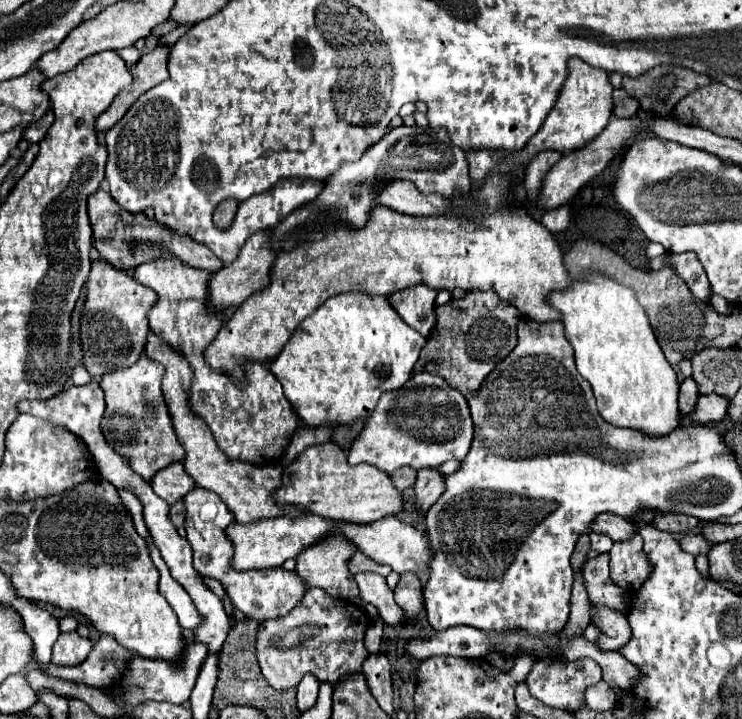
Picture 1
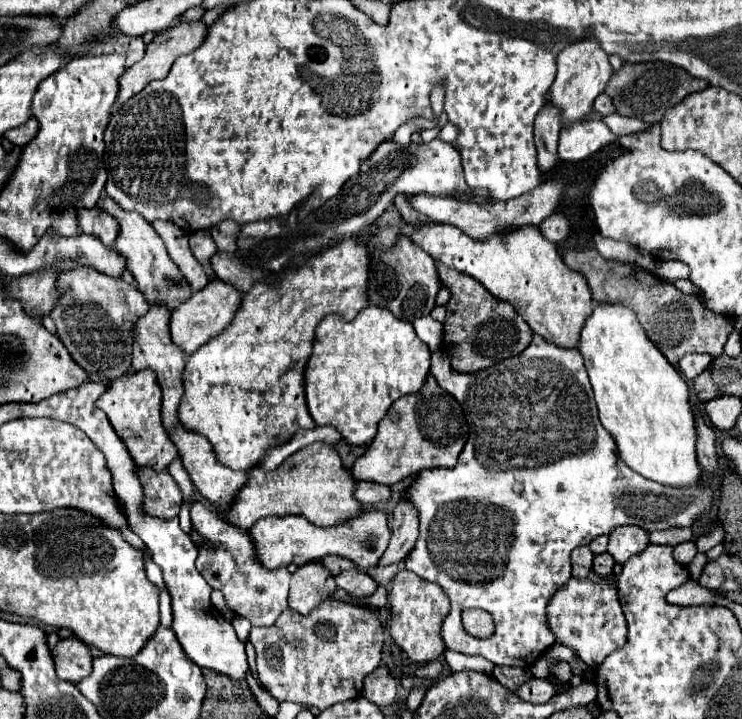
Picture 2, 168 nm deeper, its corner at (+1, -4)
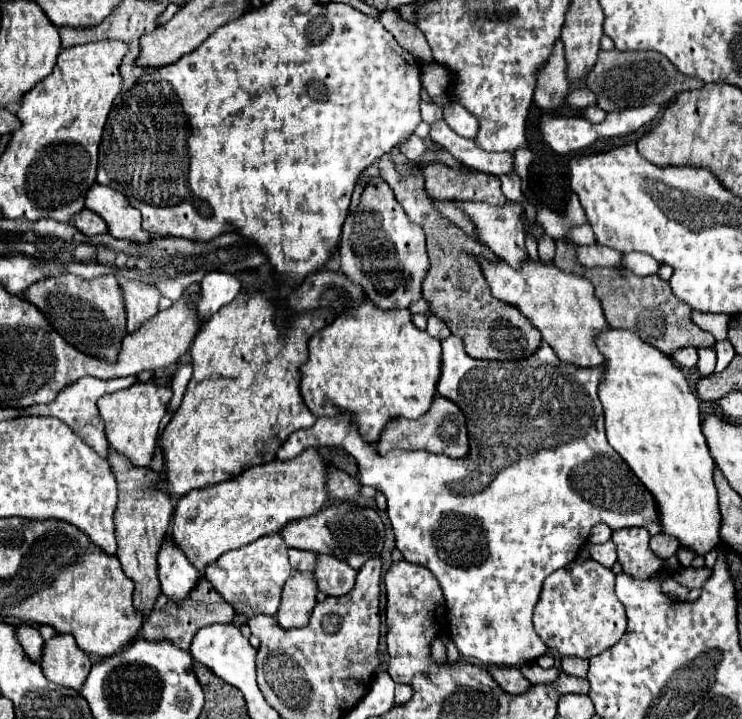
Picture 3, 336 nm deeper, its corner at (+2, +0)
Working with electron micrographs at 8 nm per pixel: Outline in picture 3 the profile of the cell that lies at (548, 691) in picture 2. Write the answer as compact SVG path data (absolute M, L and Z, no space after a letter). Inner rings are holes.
M503 666L503 668L491 668L491 676L497 682L497 686L501 690L505 690L507 694L523 694L531 684L523 678L523 674L519 672L519 668L513 666Z

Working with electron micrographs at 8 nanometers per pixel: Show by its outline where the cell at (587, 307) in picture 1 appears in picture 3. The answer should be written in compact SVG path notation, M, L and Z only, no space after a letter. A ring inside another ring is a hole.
M631 330L601 332L597 336L597 346L605 354L605 380L599 386L599 398L605 410L607 440L615 452L627 462L633 474L643 482L643 486L653 494L661 532L679 540L681 546L691 548L695 554L705 556L719 544L721 512L717 504L717 488L713 482L715 462L709 454L707 440L701 432L701 412L699 400L691 394L683 372L657 348L641 342Z

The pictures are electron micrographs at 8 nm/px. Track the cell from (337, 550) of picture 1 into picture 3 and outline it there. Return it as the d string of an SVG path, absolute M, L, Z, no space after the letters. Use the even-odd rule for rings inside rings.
M295 572L283 586L281 604L275 614L277 624L283 630L307 626L313 606L317 604L315 594L317 594L317 586L315 586L313 574Z

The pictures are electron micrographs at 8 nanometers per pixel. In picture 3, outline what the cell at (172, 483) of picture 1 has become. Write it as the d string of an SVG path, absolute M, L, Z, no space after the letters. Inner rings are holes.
M109 452L107 456L111 464L111 472L117 480L119 500L115 508L115 534L117 534L117 558L123 566L123 572L135 582L133 606L137 612L147 618L155 606L157 596L161 594L161 582L157 574L157 554L163 538L169 534L169 522L173 516L173 500L153 486L159 482L159 474L149 468L133 466L125 456L117 452Z

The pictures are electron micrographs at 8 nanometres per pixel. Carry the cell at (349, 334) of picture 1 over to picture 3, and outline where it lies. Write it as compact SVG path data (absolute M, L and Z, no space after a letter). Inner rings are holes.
M365 302L347 314L339 314L309 340L309 360L299 372L299 392L313 416L337 416L339 410L347 410L353 414L361 436L375 444L391 420L421 418L431 408L441 378L441 342L417 330L409 310L381 310L373 302Z

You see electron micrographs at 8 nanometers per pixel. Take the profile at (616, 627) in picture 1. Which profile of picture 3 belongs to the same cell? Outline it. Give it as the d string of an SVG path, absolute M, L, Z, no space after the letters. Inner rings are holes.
M575 560L549 574L533 610L533 628L549 652L591 658L615 646L625 634L627 618L615 596L615 574L595 560Z

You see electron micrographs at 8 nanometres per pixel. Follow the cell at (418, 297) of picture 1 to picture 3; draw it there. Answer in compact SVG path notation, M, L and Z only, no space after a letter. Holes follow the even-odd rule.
M371 178L371 182L365 186L361 194L359 206L355 206L343 224L343 236L339 246L341 256L341 270L347 274L353 282L361 282L365 294L369 294L369 300L379 308L409 308L411 302L417 302L421 298L421 282L425 278L425 272L429 268L427 250L425 250L425 232L421 226L409 222L407 214L403 212L401 204L397 202L393 190L389 190L387 182L381 178Z

